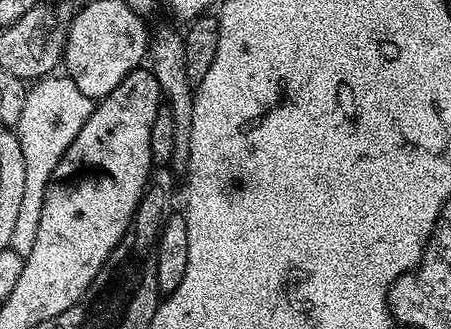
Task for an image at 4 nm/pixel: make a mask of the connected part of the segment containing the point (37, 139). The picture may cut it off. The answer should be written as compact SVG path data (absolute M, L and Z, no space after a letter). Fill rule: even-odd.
M51 75L36 81L26 92L26 99L23 114L20 115L16 126L18 142L21 147L21 155L24 156L24 185L30 185L30 153L26 153L26 141L34 141L38 145L38 153L42 157L54 157L56 165L50 165L51 175L59 165L60 159L63 158L64 151L71 146L71 143L79 134L80 128L90 118L94 106L93 98L84 95L76 87L76 83L69 76ZM46 145L62 145L62 149L50 149L46 153Z

